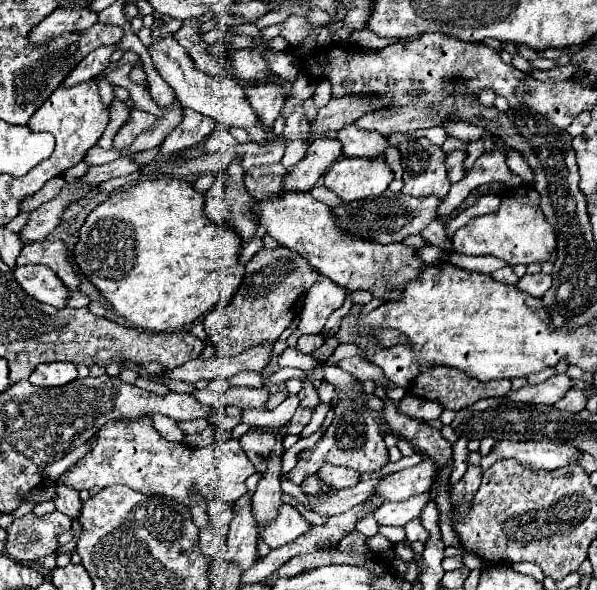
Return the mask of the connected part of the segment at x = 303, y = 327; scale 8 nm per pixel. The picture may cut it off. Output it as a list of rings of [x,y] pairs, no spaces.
[[[319,274],[317,282],[309,288],[305,296],[305,308],[301,312],[301,322],[297,330],[291,334],[286,343],[288,346],[295,346],[297,338],[303,334],[321,334],[323,326],[331,312],[343,306],[347,296],[347,290],[337,286],[335,282],[327,280],[323,274]]]

